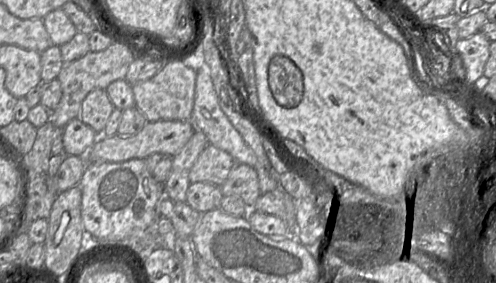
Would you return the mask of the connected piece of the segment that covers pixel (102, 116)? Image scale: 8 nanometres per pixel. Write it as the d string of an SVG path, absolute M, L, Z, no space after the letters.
M103 89L91 91L83 100L79 118L95 132L102 131L114 110L114 105Z

